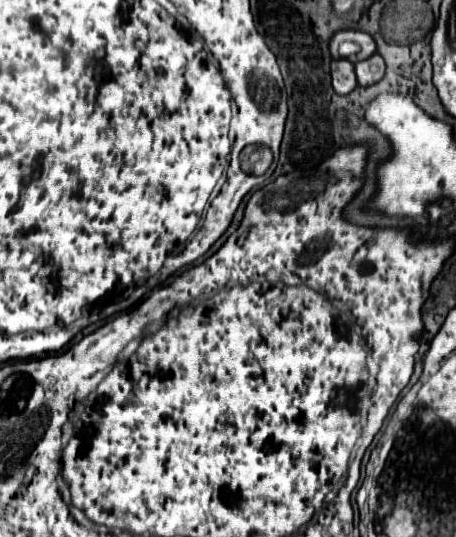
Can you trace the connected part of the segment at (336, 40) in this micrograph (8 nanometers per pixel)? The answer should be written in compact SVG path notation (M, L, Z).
M338 31L330 41L330 53L332 53L334 59L340 57L338 55L338 45L344 43L344 41L354 41L354 43L358 43L362 47L360 53L356 55L358 61L364 61L364 59L368 59L370 55L376 53L376 43L368 33L362 33L362 31Z

